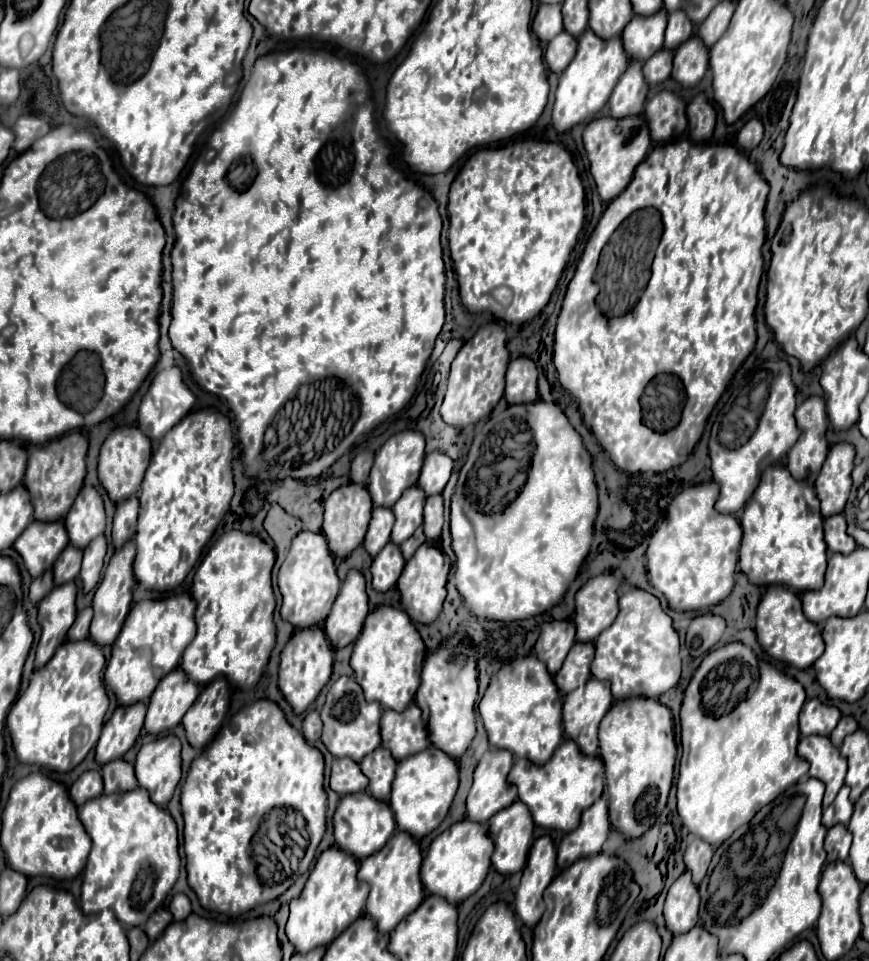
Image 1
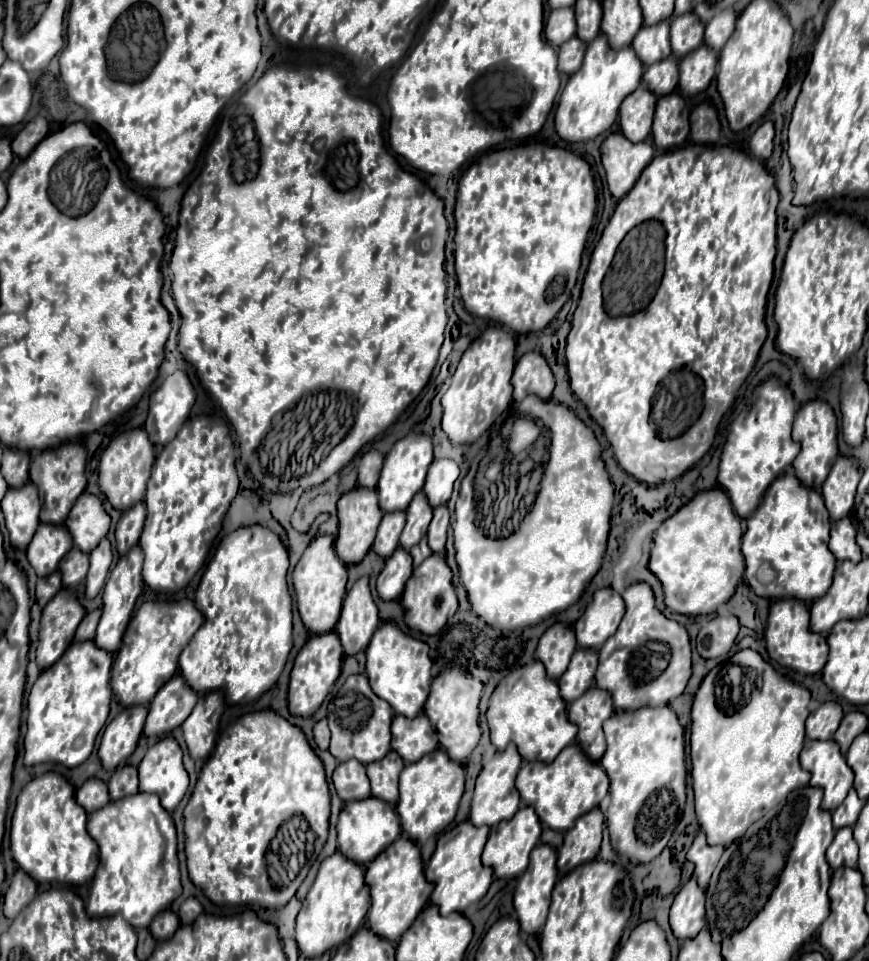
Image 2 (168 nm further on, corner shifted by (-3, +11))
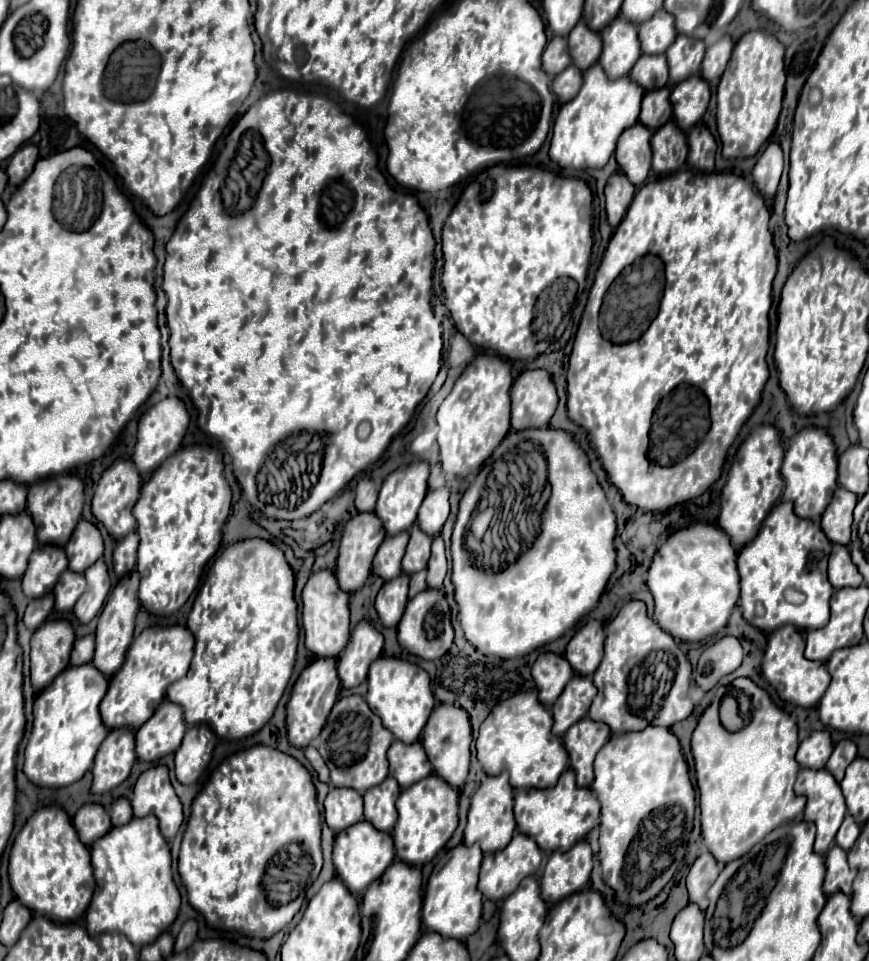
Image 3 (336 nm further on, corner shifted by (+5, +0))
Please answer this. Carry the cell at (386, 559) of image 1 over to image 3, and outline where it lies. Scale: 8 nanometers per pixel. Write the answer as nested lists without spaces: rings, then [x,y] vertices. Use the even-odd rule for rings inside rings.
[[[405,573],[381,587],[375,601],[375,609],[379,613],[383,627],[395,629],[399,625],[399,619],[403,617],[407,605],[407,589],[409,589],[409,577]]]

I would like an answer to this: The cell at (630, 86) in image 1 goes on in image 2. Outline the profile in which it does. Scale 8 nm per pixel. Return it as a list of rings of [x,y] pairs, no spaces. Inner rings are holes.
[[[641,82],[621,104],[619,108],[619,124],[621,132],[631,142],[641,142],[651,136],[651,120],[655,110],[657,96],[649,90],[645,82]]]

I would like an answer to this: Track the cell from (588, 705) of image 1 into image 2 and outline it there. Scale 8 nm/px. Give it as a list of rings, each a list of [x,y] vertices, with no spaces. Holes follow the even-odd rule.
[[[593,686],[583,696],[573,700],[567,712],[569,720],[577,726],[577,742],[583,752],[595,762],[601,760],[605,752],[605,736],[601,724],[615,712],[611,694]]]

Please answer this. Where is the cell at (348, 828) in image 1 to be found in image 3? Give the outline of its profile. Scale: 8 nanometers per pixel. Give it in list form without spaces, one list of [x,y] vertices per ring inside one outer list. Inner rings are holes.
[[[355,823],[355,827],[349,827],[343,831],[343,835],[335,835],[335,847],[333,847],[333,863],[337,869],[339,879],[347,885],[347,889],[353,895],[361,895],[369,883],[379,879],[383,871],[393,863],[395,859],[395,847],[393,837],[385,831],[375,829],[371,823]]]

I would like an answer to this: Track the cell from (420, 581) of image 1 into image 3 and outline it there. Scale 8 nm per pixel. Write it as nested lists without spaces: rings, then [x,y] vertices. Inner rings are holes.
[[[427,589],[423,593],[419,593],[417,597],[413,597],[407,603],[405,615],[403,615],[397,631],[399,631],[399,645],[407,653],[421,657],[425,661],[435,661],[435,659],[443,657],[453,645],[453,625],[449,619],[449,605],[445,601],[445,593]]]

